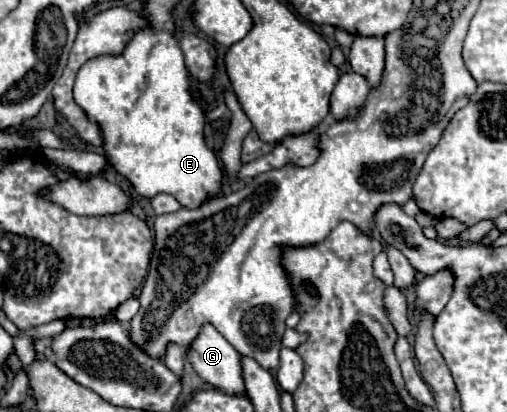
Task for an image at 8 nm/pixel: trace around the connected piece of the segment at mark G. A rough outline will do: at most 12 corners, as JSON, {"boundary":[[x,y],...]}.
{"boundary":[[204,324],[186,358],[226,394],[244,394],[240,354]]}

